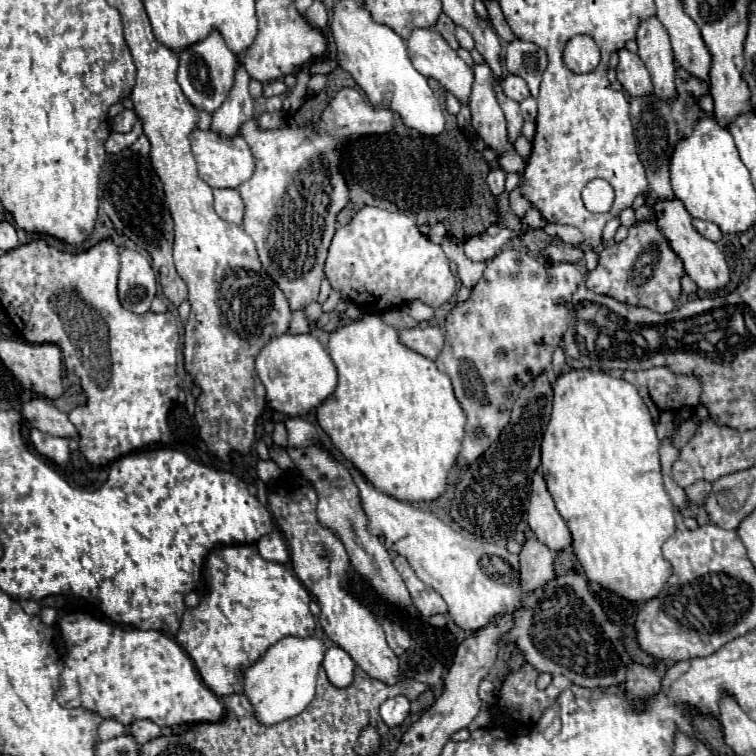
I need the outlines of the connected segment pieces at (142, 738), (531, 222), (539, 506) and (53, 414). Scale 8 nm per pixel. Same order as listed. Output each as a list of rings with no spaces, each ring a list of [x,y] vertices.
[[[138,720],[138,722],[130,724],[130,736],[134,736],[136,742],[144,744],[144,742],[150,742],[154,738],[160,738],[162,730],[152,720]]]
[[[530,208],[524,216],[524,222],[530,226],[530,228],[544,228],[546,226],[546,220],[542,218],[542,214],[536,210],[536,208]]]
[[[536,472],[532,480],[528,524],[536,534],[536,538],[544,542],[552,552],[558,554],[572,546],[572,532],[568,530],[564,518],[558,514],[540,472]]]
[[[34,398],[22,404],[22,416],[38,430],[52,436],[72,438],[76,434],[74,424],[68,420],[68,414],[60,412],[54,404],[44,398]]]

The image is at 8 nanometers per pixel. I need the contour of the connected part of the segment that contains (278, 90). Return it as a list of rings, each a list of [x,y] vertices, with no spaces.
[[[272,80],[270,84],[266,84],[266,86],[264,86],[262,96],[264,96],[264,98],[270,98],[270,96],[280,96],[284,90],[286,90],[286,84],[284,84],[284,82],[280,82],[280,80]]]

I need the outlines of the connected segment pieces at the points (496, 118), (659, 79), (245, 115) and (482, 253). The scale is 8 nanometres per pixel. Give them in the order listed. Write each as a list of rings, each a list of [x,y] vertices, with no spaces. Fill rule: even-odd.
[[[474,66],[474,86],[470,94],[472,126],[488,148],[510,154],[512,146],[506,140],[506,118],[494,92],[494,84],[498,82],[500,78],[496,78],[488,66]]]
[[[656,16],[640,20],[638,32],[636,32],[636,42],[638,42],[638,56],[646,64],[652,82],[654,82],[654,92],[662,100],[668,100],[676,94],[674,90],[674,56],[672,56],[672,46],[666,28],[656,20]]]
[[[240,64],[234,76],[234,86],[226,102],[212,114],[212,130],[230,138],[240,132],[240,126],[254,116],[254,98],[248,92],[250,76]]]
[[[494,224],[494,226],[490,226],[484,234],[478,234],[478,236],[474,236],[474,238],[470,238],[470,240],[464,244],[464,254],[466,254],[470,260],[486,262],[486,260],[494,258],[510,238],[512,238],[512,230]]]

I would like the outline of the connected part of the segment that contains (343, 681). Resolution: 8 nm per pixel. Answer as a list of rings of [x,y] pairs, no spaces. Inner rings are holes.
[[[332,646],[332,648],[326,650],[326,656],[324,656],[322,664],[324,664],[324,670],[326,670],[332,686],[344,688],[344,686],[352,684],[356,664],[354,664],[354,660],[350,658],[348,652],[344,652],[338,646]]]

